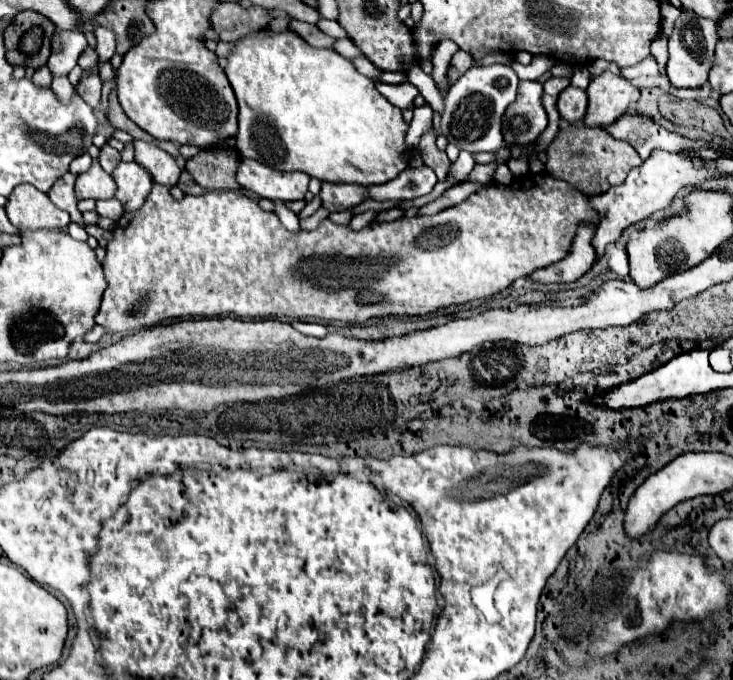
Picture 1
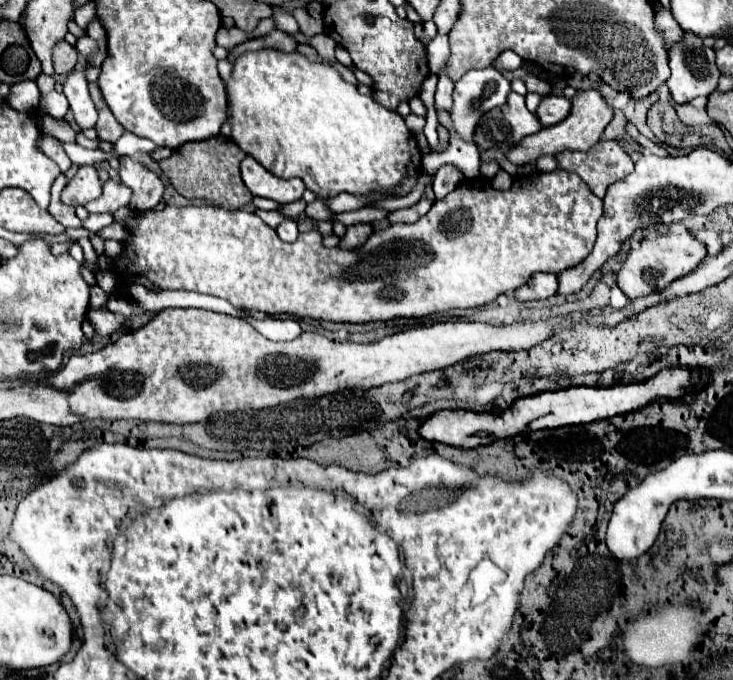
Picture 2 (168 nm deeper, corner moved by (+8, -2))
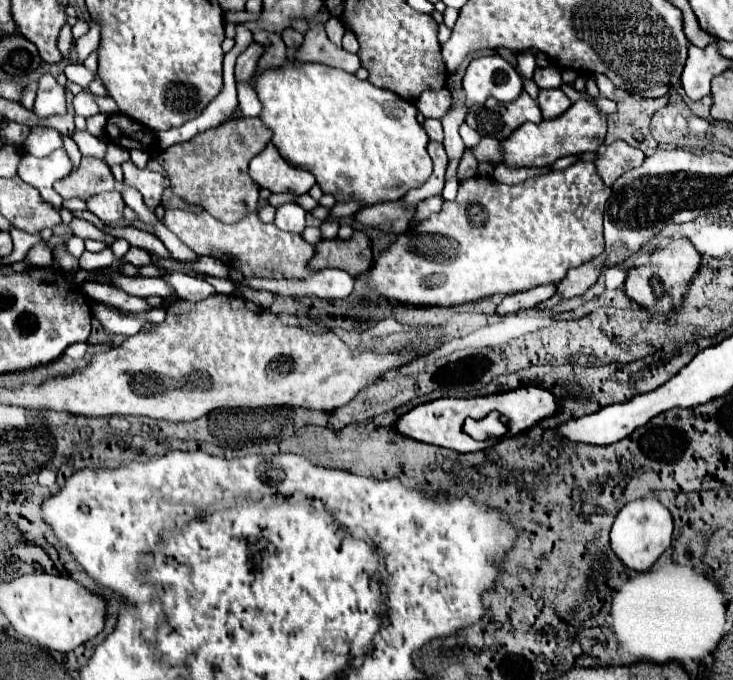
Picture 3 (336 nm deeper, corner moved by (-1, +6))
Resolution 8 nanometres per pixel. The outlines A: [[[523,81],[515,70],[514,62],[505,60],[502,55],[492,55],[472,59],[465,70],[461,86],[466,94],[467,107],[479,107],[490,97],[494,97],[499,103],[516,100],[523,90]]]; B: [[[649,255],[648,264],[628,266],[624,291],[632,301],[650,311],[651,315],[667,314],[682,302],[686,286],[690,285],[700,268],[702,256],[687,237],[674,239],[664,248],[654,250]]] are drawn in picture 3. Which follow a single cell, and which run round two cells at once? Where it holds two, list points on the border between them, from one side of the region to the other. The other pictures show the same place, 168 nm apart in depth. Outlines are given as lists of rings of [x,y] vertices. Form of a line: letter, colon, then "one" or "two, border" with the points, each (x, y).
A: one
B: one

